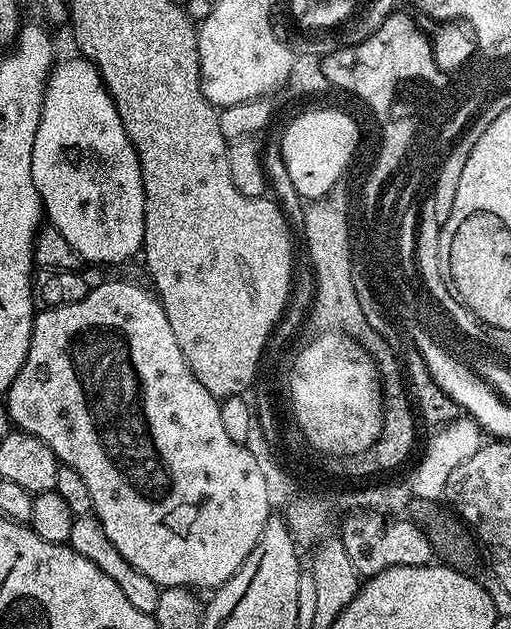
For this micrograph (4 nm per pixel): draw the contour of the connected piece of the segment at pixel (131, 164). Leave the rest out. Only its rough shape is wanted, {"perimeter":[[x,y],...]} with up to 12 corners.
{"perimeter":[[56,61],[33,140],[84,263],[143,249],[143,177],[99,69]]}

